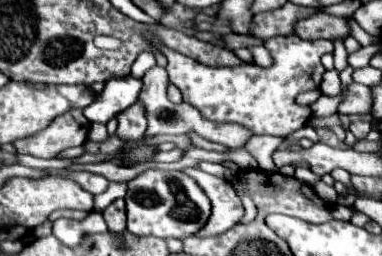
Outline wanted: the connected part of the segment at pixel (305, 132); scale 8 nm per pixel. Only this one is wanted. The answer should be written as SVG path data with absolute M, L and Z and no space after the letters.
M306 125L299 129L298 131L295 131L294 133L291 133L290 135L286 136L286 141L292 141L292 140L300 140L302 138L307 138L313 141L314 143L318 143L318 135L316 134L315 130L310 127L309 125Z

